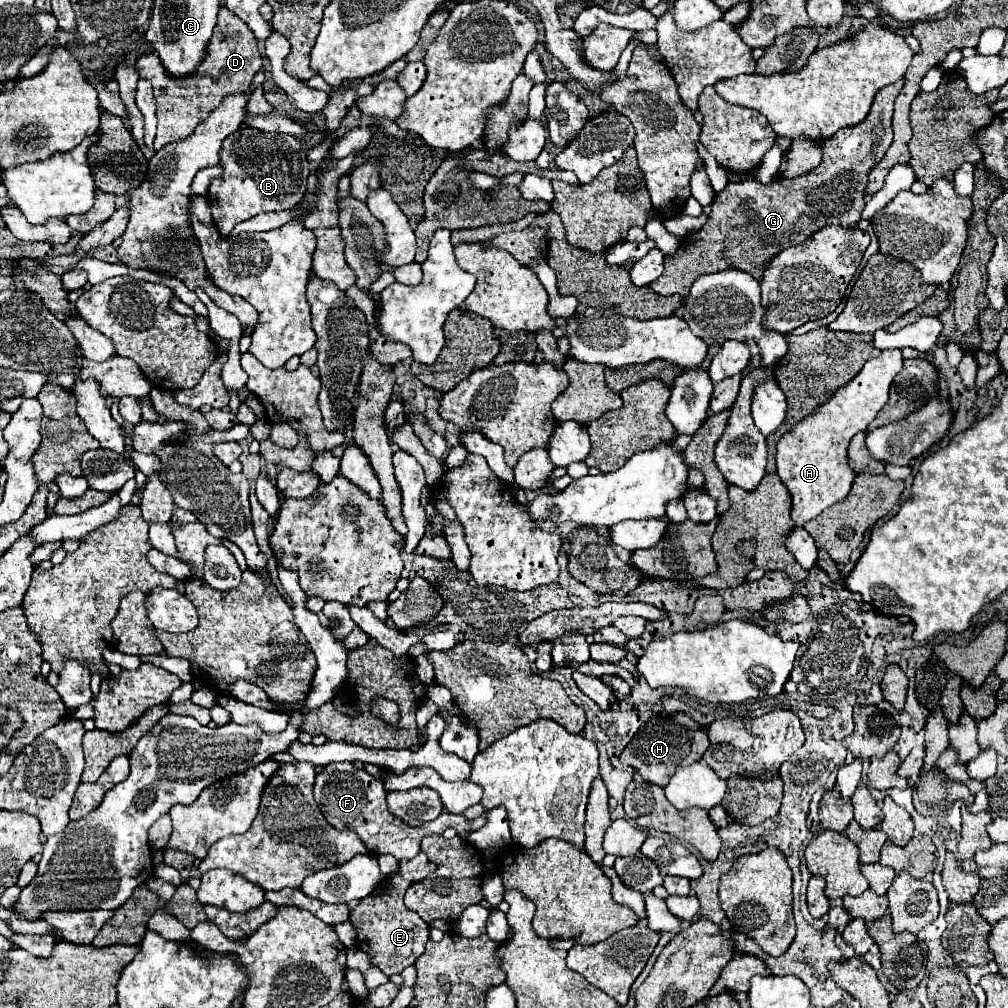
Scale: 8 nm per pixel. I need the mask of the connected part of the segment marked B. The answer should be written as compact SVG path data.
M241 127L223 141L221 167L223 175L213 179L209 185L207 203L211 207L217 231L223 237L227 237L241 221L261 213L293 209L301 203L307 191L307 177L311 173L303 145L297 137L265 133L251 127Z

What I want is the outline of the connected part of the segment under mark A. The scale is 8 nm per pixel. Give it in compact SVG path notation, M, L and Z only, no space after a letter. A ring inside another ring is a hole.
M899 349L883 351L879 357L869 359L863 365L863 369L849 383L841 385L841 389L835 391L833 399L823 403L813 415L807 415L805 419L801 419L801 423L797 423L793 429L789 429L777 441L777 475L781 477L781 481L785 483L785 487L791 493L791 501L793 501L791 519L797 527L803 527L809 519L815 519L823 509L831 507L833 503L843 501L849 495L851 483L853 483L853 477L855 477L855 473L853 473L853 469L849 467L849 461L847 461L849 441L855 433L865 431L867 425L877 417L881 407L887 403L889 385L901 369L903 369L903 355L901 355Z

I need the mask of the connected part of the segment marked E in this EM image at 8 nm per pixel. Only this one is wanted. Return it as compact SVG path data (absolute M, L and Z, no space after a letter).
M419 851L417 857L401 861L399 871L393 877L385 879L373 891L375 895L361 899L359 905L351 911L349 921L357 929L357 947L367 951L373 965L377 965L387 977L391 977L393 973L401 973L405 967L413 965L417 957L425 951L425 943L429 941L429 925L415 911L409 911L405 907L403 897L413 883L423 881L431 871L435 871L435 867L437 865L431 863L423 851Z

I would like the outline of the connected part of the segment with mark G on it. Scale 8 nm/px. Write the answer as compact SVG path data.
M903 79L883 87L869 111L869 115L853 127L843 127L835 135L823 141L823 161L819 163L817 169L799 175L797 179L777 179L771 185L763 185L757 179L743 179L729 183L721 193L717 193L715 201L711 203L711 215L705 223L705 227L697 233L685 235L685 239L679 243L679 249L675 255L665 257L665 269L663 275L651 283L651 289L659 295L689 295L691 283L705 275L705 273L715 273L723 269L741 269L751 273L757 281L763 279L763 269L769 259L773 259L779 251L793 247L797 243L803 243L807 237L811 237L817 229L823 229L827 225L841 225L841 227L855 227L857 221L861 219L861 211L865 207L865 183L867 175L873 169L873 165L885 155L885 151L891 145L893 139L893 129L891 129L891 117L893 117L893 101L903 89Z

